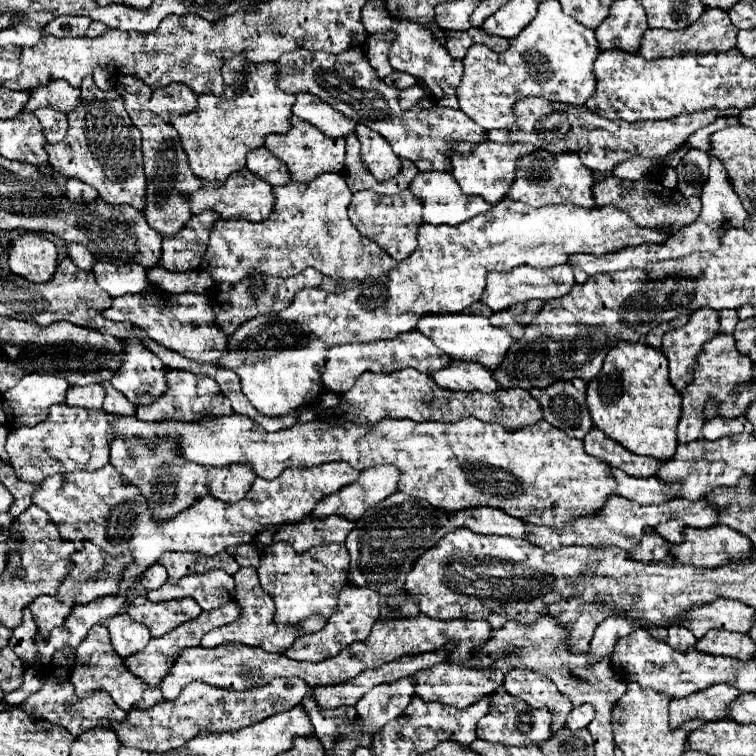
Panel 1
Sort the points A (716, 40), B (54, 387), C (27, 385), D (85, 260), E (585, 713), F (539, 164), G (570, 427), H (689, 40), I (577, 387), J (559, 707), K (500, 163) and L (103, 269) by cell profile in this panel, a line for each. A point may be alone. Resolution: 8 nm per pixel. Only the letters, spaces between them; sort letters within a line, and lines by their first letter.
A H
B C
D
E
F
G I
J
K
L

